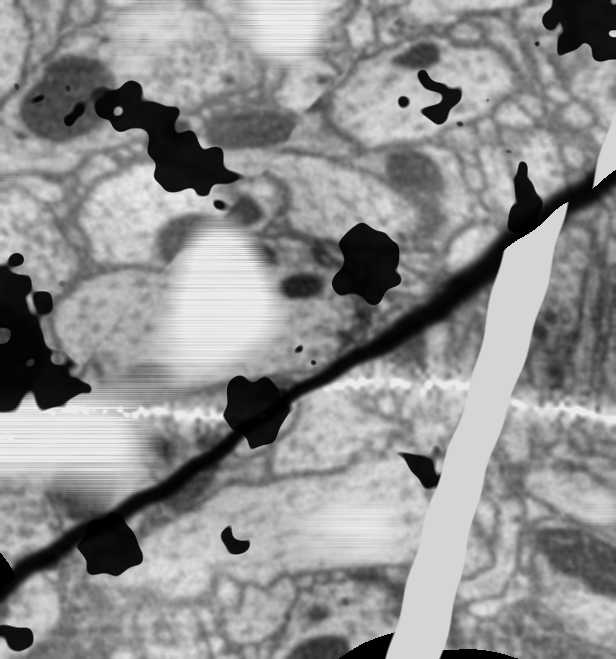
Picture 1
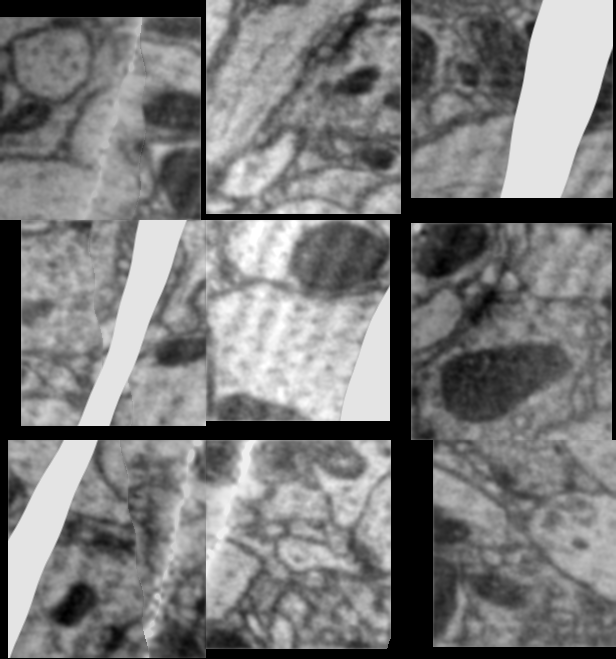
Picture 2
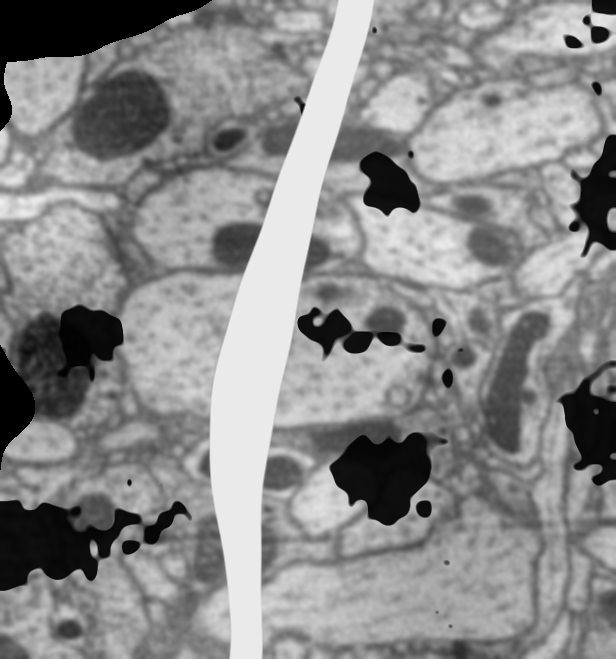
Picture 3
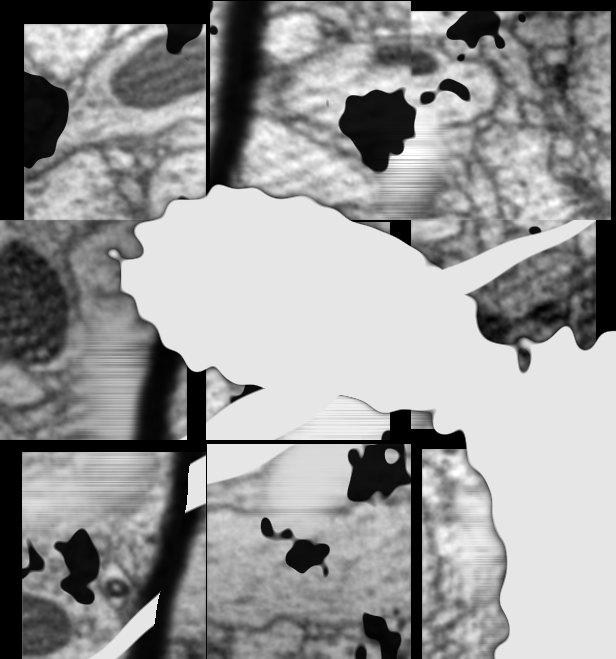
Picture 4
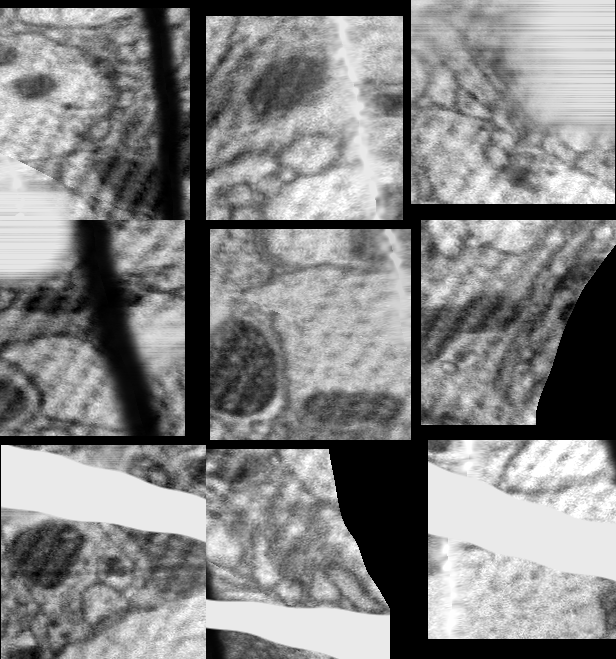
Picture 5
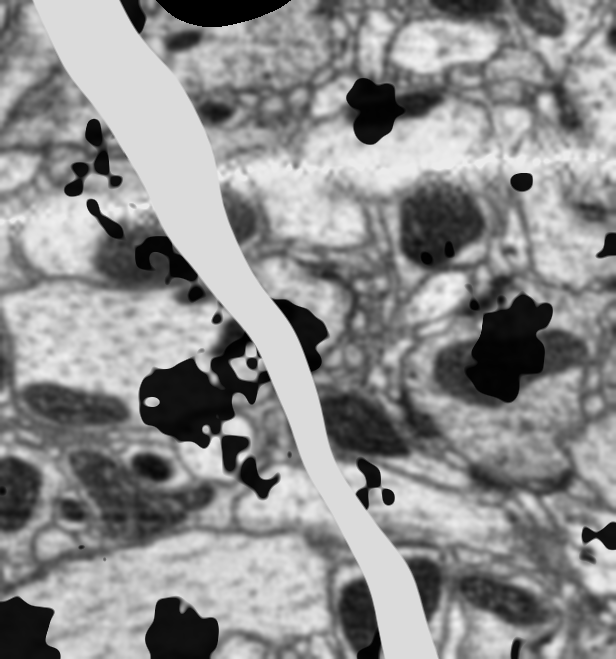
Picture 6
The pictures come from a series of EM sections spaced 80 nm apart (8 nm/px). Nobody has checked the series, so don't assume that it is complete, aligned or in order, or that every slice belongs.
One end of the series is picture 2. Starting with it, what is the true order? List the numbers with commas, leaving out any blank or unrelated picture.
2, 6, 5, 4, 1, 3

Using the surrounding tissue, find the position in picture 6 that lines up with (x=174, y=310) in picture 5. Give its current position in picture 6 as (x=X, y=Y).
(x=476, y=108)

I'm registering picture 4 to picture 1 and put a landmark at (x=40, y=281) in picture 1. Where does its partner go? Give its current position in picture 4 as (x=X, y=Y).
(x=62, y=220)

